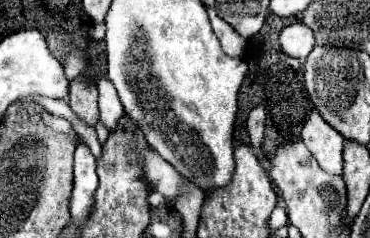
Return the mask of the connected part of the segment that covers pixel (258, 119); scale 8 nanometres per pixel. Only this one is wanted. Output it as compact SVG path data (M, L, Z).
M257 106L251 110L247 118L247 132L251 138L251 144L257 148L263 142L263 130L265 130L265 108Z

